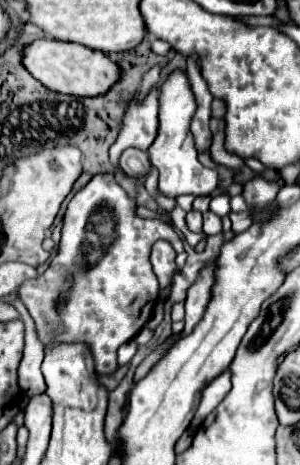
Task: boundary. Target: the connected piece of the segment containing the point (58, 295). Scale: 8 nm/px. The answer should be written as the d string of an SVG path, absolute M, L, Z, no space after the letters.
M113 172L95 174L67 206L59 254L53 256L49 270L19 288L19 298L39 328L73 326L73 342L89 344L97 374L119 368L119 346L133 340L153 316L159 282L149 262L151 246L163 238L176 253L184 252L183 241L169 224L143 220L135 210L135 200L115 182Z

